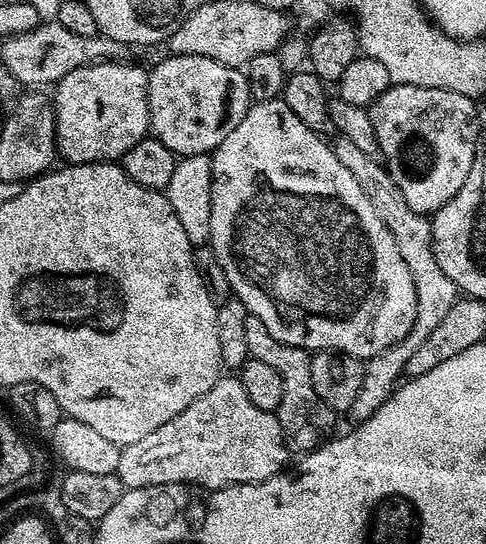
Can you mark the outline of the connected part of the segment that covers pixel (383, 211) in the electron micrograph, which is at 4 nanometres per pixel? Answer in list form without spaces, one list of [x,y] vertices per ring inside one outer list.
[[[340,134],[336,135],[334,139],[336,140],[333,140],[333,147],[337,154],[337,162],[341,162],[341,166],[345,166],[345,170],[349,170],[349,174],[353,174],[353,178],[357,178],[357,186],[361,186],[361,190],[365,190],[373,210],[377,210],[377,218],[381,218],[381,222],[387,227],[389,234],[393,234],[393,238],[397,242],[397,250],[401,254],[401,258],[405,258],[405,266],[409,266],[409,274],[413,278],[415,287],[415,321],[409,334],[399,343],[381,350],[364,363],[363,377],[358,390],[355,391],[349,413],[349,419],[352,420],[350,423],[358,426],[366,422],[395,391],[397,383],[407,371],[407,363],[409,358],[413,358],[417,346],[421,346],[421,342],[425,342],[425,338],[429,338],[429,334],[433,334],[434,328],[441,323],[441,318],[445,318],[449,306],[455,304],[457,289],[453,278],[448,278],[445,270],[441,270],[441,266],[437,266],[437,258],[433,254],[431,245],[430,219],[424,213],[415,212],[409,206],[409,202],[405,202],[405,196],[401,194],[397,182],[393,182],[386,167],[374,155],[365,153],[360,147],[356,147],[356,144],[349,138]]]

